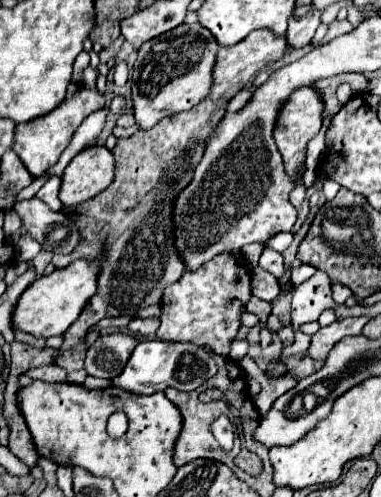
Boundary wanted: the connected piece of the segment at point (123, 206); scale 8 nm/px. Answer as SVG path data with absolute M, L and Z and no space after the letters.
M256 29L252 31L244 41L232 45L232 47L222 47L220 49L220 57L216 57L216 71L214 71L214 87L212 93L208 95L208 99L200 101L194 109L184 111L184 113L176 113L176 115L168 115L164 117L160 123L156 123L156 127L148 129L148 131L138 131L132 137L126 139L118 139L116 147L112 149L114 157L116 157L116 175L114 181L108 189L104 189L102 193L98 193L94 199L88 199L76 207L62 207L60 213L68 215L68 219L78 227L80 231L80 243L78 247L70 253L70 255L54 255L52 263L56 267L66 267L68 263L72 263L76 257L88 257L94 259L100 253L104 253L104 265L100 271L100 279L98 279L98 291L96 295L88 301L88 307L84 307L82 315L76 319L76 323L72 323L68 327L68 331L64 333L64 345L60 347L60 355L56 357L56 365L64 367L68 371L68 381L72 383L84 383L86 379L86 371L84 367L70 367L70 345L80 343L86 335L86 331L98 323L104 317L116 317L116 315L132 315L138 309L144 309L148 305L160 303L162 293L168 285L176 283L182 273L184 273L184 263L180 263L180 257L176 255L176 249L172 247L172 223L170 223L170 215L172 215L172 199L176 193L180 193L186 185L188 179L192 177L192 167L196 167L204 147L206 147L206 139L210 135L210 131L214 131L216 123L224 117L224 109L226 103L262 69L266 67L270 61L278 61L282 59L286 53L290 51L290 45L286 41L284 35L272 35L270 29Z

